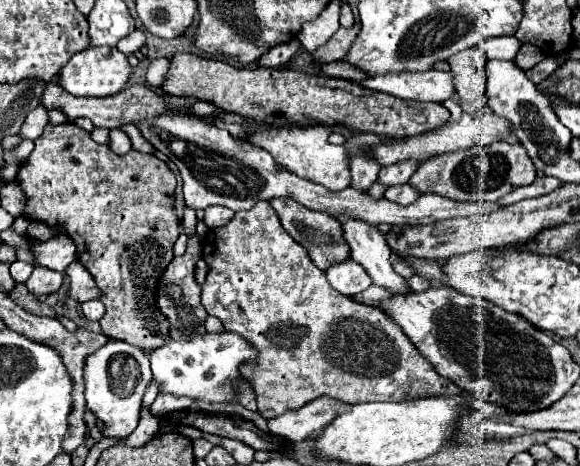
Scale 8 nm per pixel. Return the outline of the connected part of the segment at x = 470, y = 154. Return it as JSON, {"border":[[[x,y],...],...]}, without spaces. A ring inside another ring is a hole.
{"border":[[[492,143],[486,147],[472,147],[452,155],[432,157],[416,169],[410,183],[420,193],[440,193],[454,201],[498,201],[516,187],[530,185],[536,179],[536,167],[524,147],[510,143]]]}

